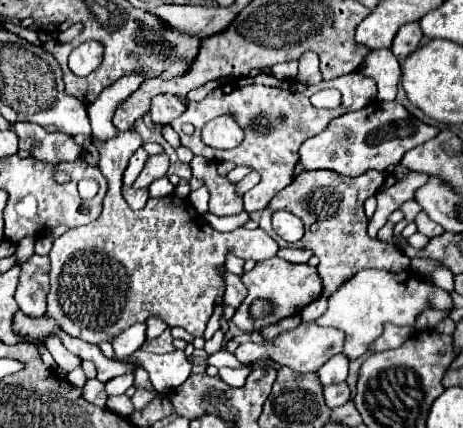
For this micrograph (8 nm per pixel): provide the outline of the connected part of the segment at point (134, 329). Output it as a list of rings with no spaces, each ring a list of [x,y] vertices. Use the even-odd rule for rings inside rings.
[[[134,324],[130,328],[126,328],[122,334],[118,334],[110,344],[116,352],[118,358],[124,358],[124,356],[130,356],[132,352],[136,352],[146,340],[146,324]]]

